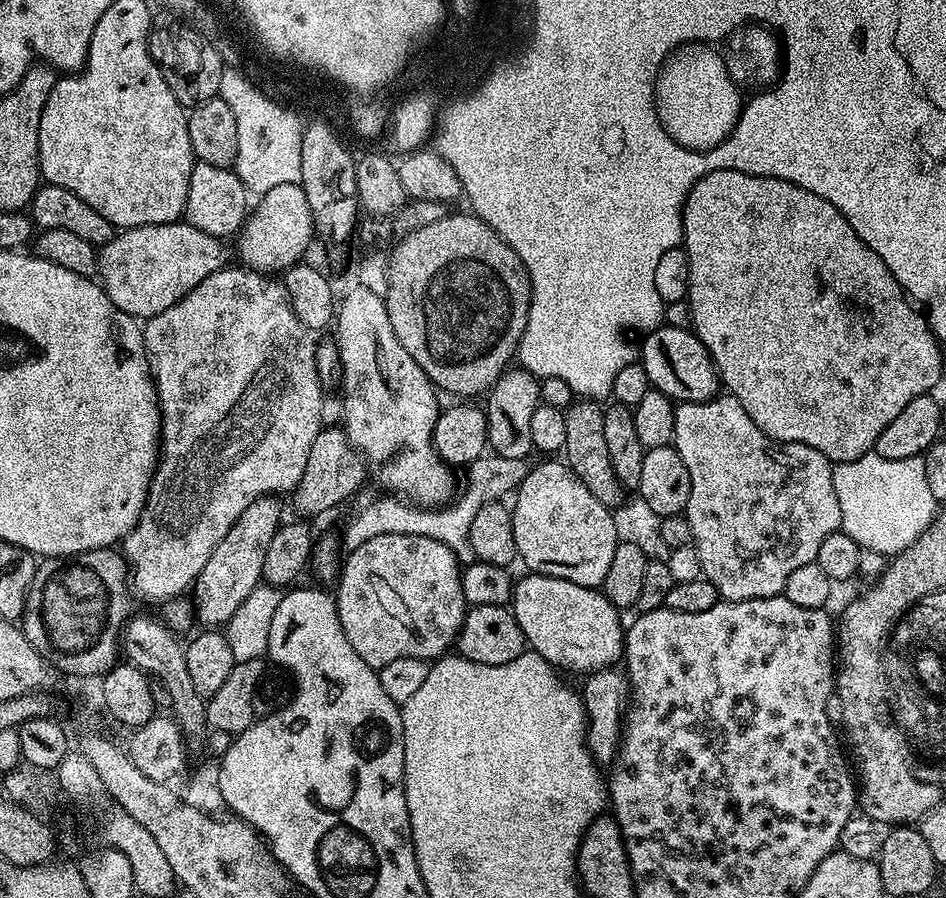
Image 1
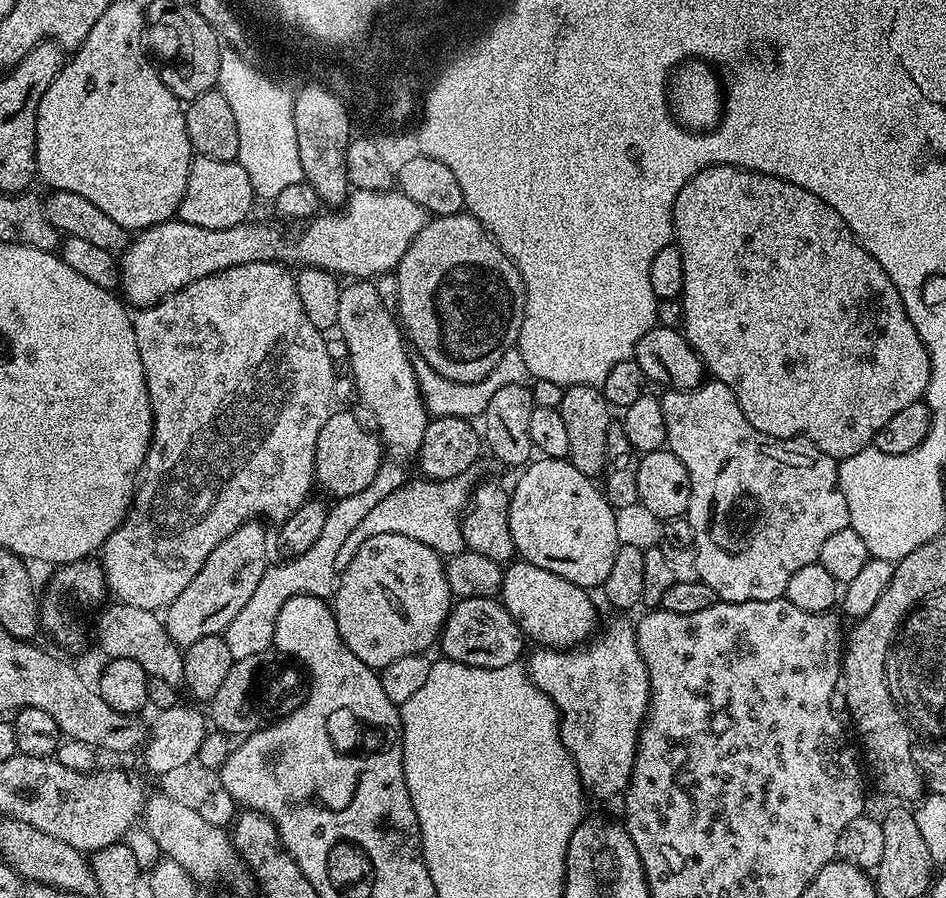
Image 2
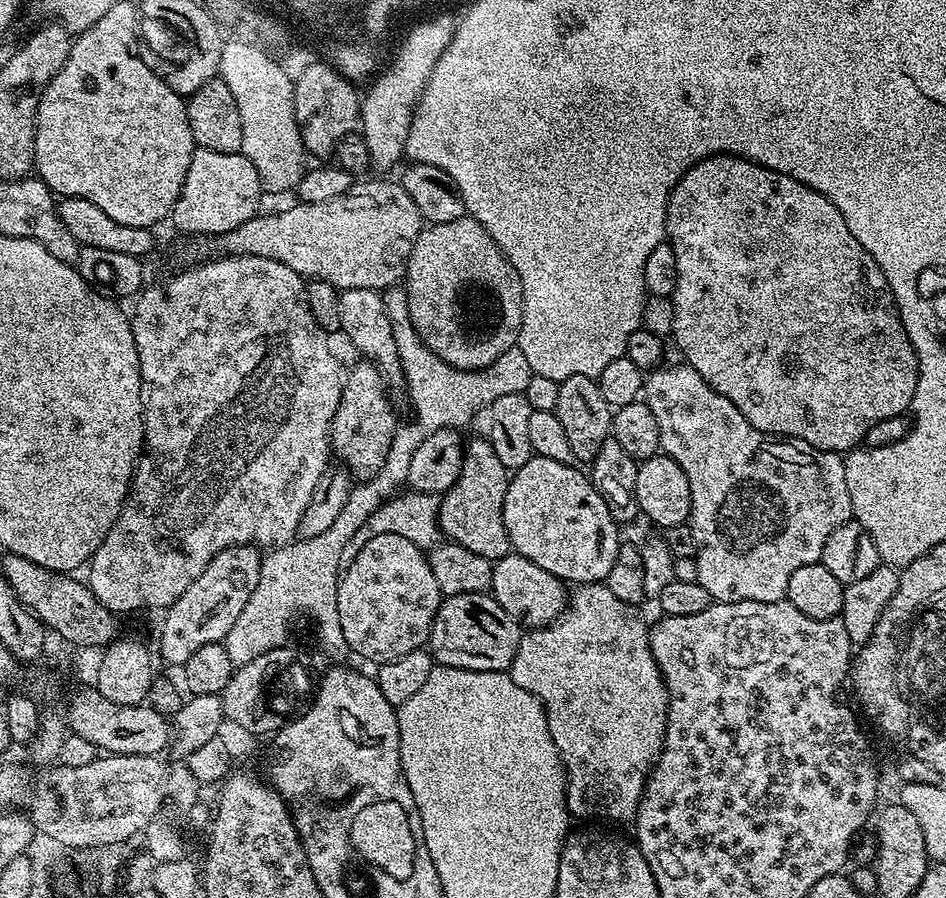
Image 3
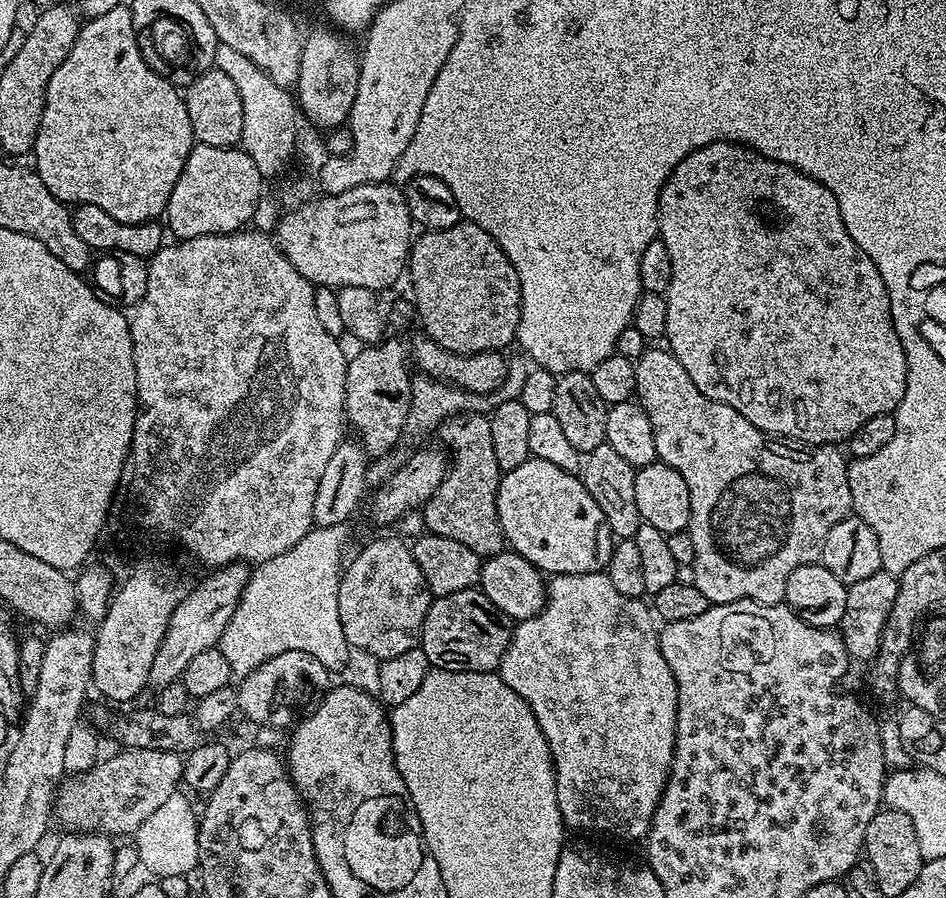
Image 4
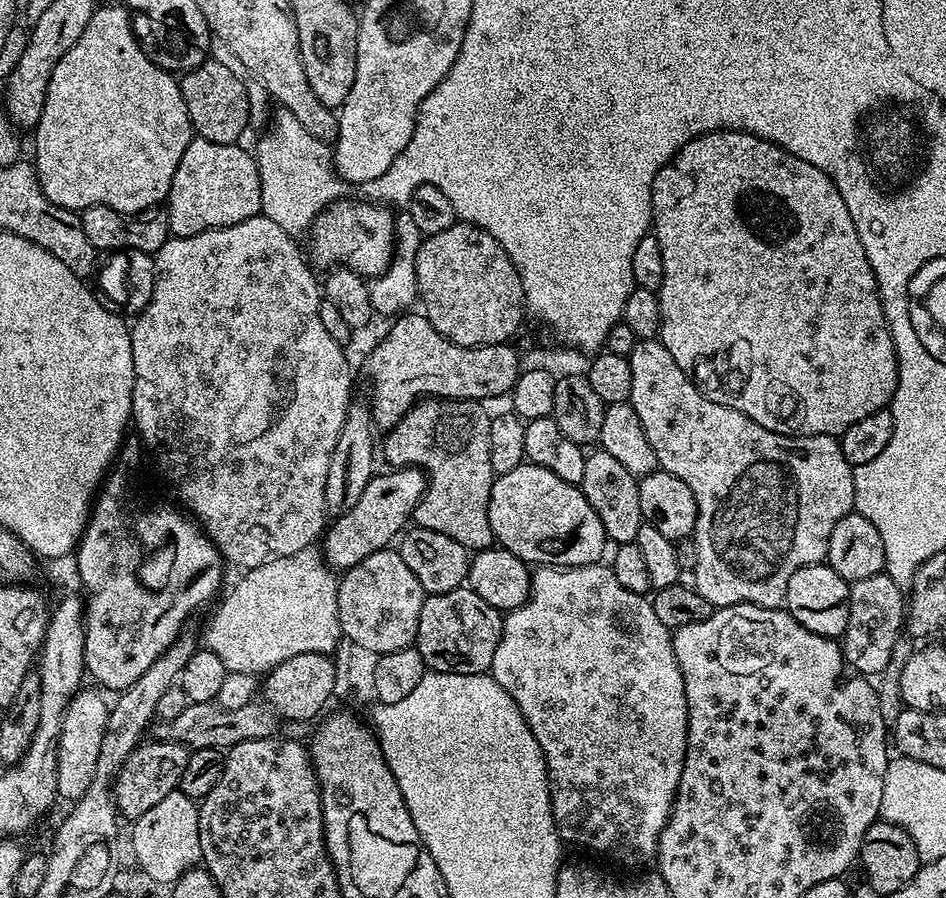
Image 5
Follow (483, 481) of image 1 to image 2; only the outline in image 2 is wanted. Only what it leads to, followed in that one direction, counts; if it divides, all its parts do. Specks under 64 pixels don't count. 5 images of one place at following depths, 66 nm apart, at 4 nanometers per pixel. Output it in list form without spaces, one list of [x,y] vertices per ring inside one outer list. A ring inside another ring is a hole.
[[[472,472],[458,474],[458,478],[449,480],[430,480],[427,478],[409,479],[394,494],[382,498],[378,506],[374,506],[362,518],[362,523],[346,538],[345,544],[338,549],[338,558],[334,558],[337,573],[350,566],[350,558],[366,542],[366,538],[374,538],[374,534],[403,534],[406,538],[414,538],[414,542],[422,542],[422,546],[430,546],[441,557],[457,556],[465,551],[464,535],[460,529],[462,517],[471,501],[474,491]]]

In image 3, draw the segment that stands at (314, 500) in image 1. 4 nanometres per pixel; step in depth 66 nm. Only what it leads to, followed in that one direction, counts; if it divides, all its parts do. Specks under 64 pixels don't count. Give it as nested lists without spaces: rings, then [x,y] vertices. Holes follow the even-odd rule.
[[[364,358],[352,369],[347,369],[340,386],[338,410],[332,419],[330,452],[341,465],[347,468],[353,481],[369,480],[382,470],[386,454],[390,454],[390,442],[394,442],[398,419],[392,409],[392,400],[384,389],[385,381],[371,360]]]

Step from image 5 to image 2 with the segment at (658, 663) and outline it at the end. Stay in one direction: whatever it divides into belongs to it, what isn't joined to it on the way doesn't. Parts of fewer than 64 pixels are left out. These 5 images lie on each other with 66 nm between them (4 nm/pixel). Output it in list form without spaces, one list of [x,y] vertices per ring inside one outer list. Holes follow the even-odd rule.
[[[612,620],[608,625],[597,631],[587,642],[567,650],[558,648],[546,648],[543,646],[535,649],[537,652],[532,657],[529,655],[526,660],[526,671],[528,677],[538,686],[538,690],[545,692],[554,702],[557,712],[560,714],[560,740],[566,746],[570,758],[580,775],[580,783],[584,785],[585,793],[589,797],[597,796],[600,800],[612,800],[623,797],[629,784],[632,782],[632,771],[634,770],[634,758],[636,757],[636,743],[640,737],[640,727],[644,724],[644,718],[648,715],[648,671],[646,664],[642,662],[642,654],[638,650],[636,641],[636,629],[633,621]]]

